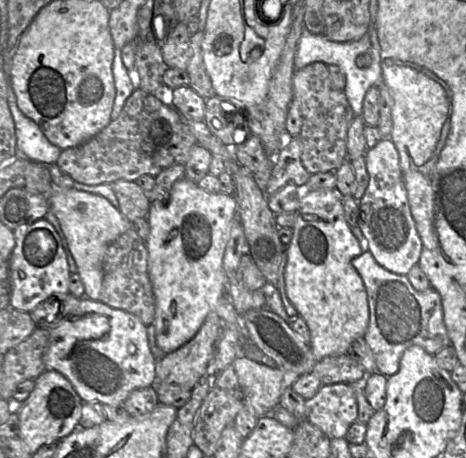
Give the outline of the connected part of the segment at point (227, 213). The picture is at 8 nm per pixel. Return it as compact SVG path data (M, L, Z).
M186 177L173 184L168 202L150 203L148 274L155 297L156 343L164 354L190 341L210 312L216 312L225 327L238 331L242 346L250 343L243 317L236 312L226 291L229 275L223 270L230 228L237 215L234 195L210 193Z

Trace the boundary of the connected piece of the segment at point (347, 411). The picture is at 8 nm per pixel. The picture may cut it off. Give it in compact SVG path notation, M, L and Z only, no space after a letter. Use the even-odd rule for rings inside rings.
M348 383L322 384L315 396L305 400L305 418L330 439L344 438L349 427L357 420L357 403L353 387Z

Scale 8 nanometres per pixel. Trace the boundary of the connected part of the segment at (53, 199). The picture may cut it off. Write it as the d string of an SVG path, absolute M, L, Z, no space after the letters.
M52 181L52 188L47 195L50 209L57 218L67 239L84 288L85 297L99 301L103 281L103 262L107 248L118 236L133 228L118 208L106 198L76 190L75 188L60 188Z

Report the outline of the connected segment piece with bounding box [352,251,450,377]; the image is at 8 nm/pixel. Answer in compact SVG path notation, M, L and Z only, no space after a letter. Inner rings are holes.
M369 251L355 257L352 265L361 276L367 293L369 325L363 338L373 352L378 373L386 377L397 373L402 354L411 346L420 346L434 356L450 345L441 299L432 287L426 292L415 290L406 276L380 266Z

